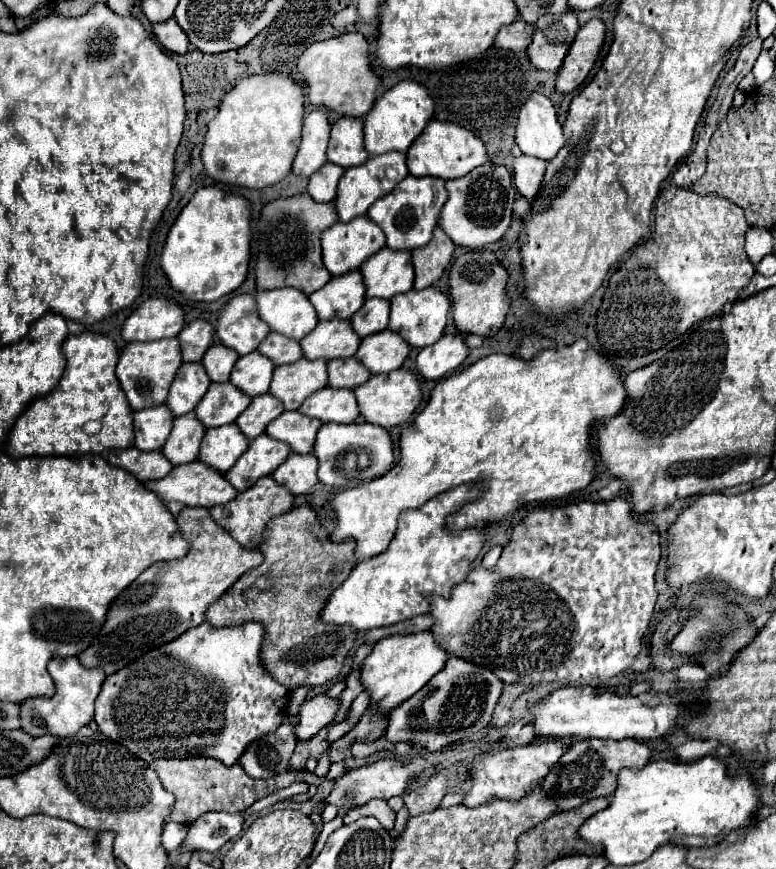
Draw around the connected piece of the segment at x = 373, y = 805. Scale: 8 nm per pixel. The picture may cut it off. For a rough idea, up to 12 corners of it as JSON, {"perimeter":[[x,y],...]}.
{"perimeter":[[372,799],[350,809],[344,823],[376,817],[384,829],[394,827],[394,813],[382,799]]}

